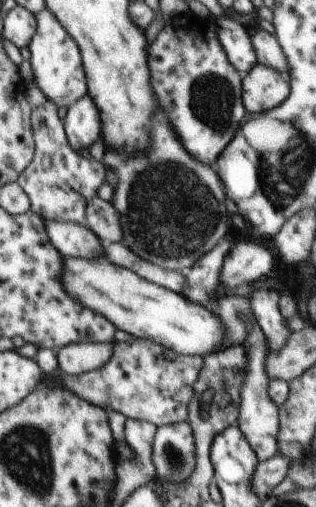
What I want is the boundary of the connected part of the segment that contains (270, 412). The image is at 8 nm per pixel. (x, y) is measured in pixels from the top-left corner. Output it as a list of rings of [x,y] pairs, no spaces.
[[[256,324],[243,343],[244,348],[248,351],[248,363],[246,364],[246,377],[240,389],[240,414],[238,418],[239,429],[255,451],[259,462],[271,459],[279,453],[277,436],[280,419],[278,407],[268,394],[270,379],[264,368],[264,359],[268,351],[264,344],[265,339],[264,333]]]

